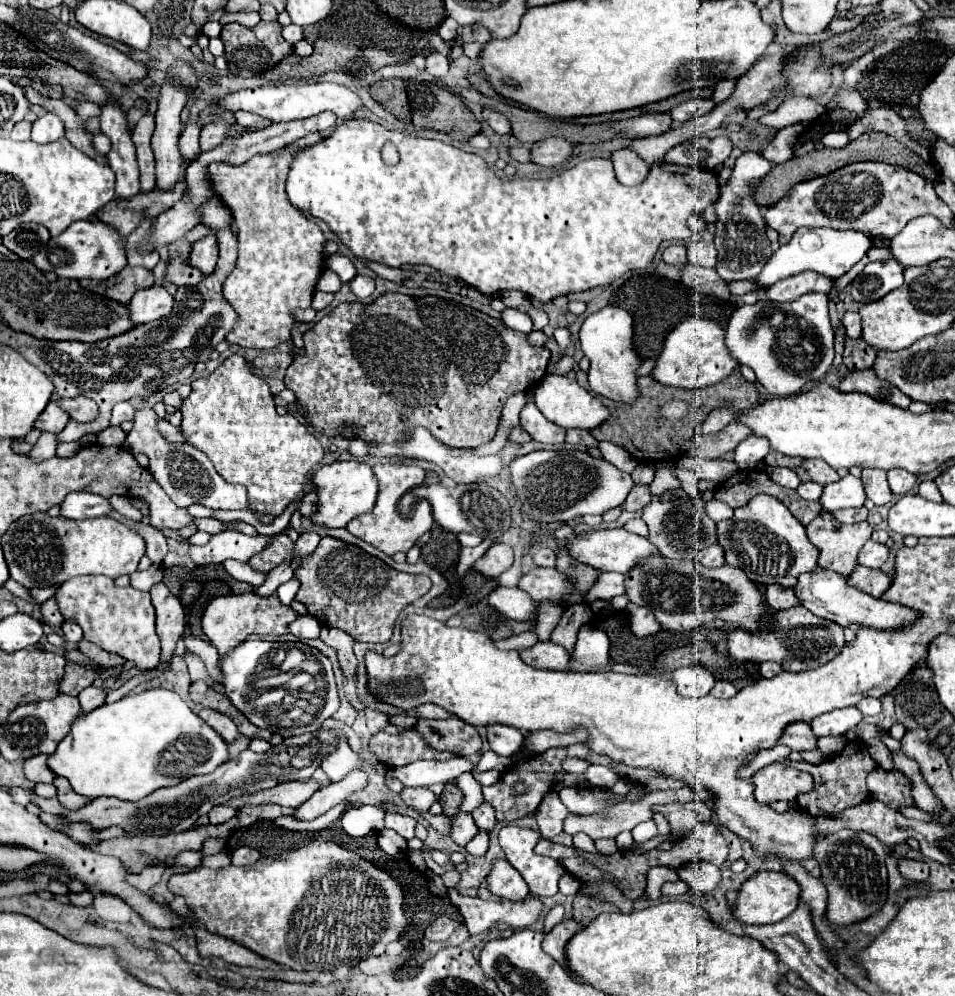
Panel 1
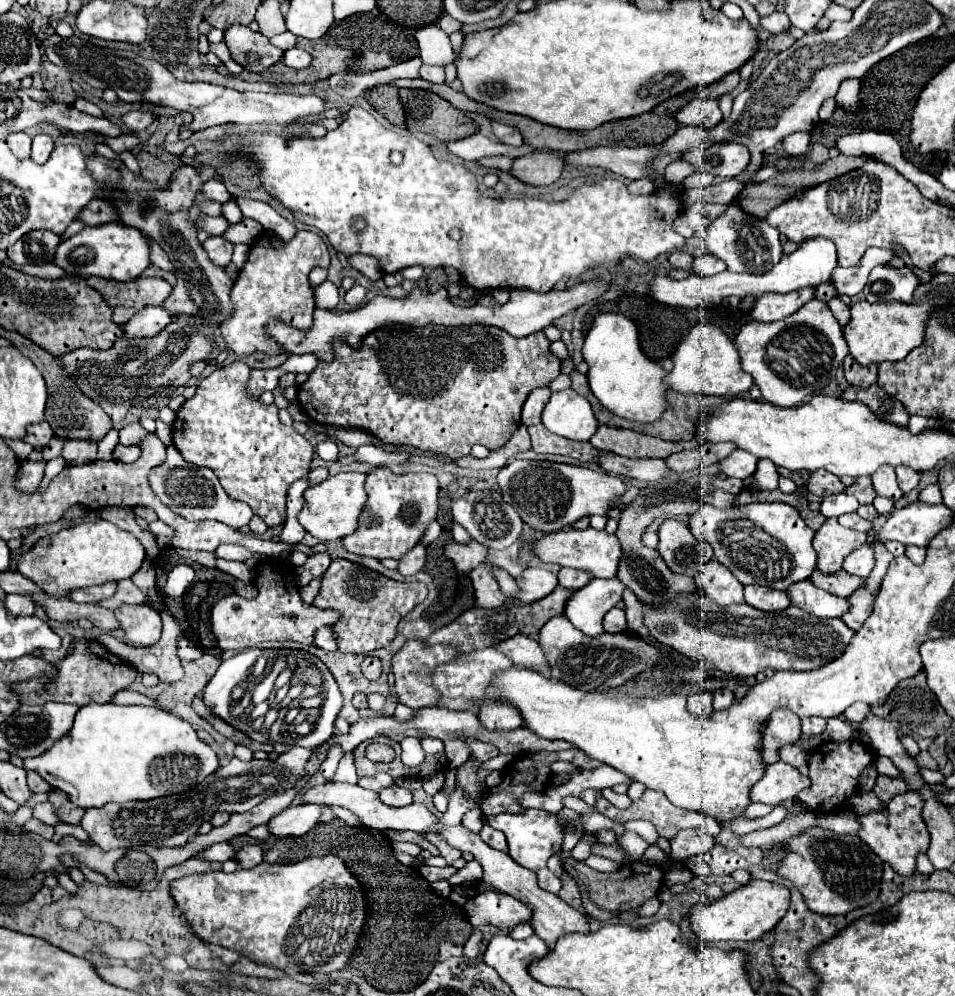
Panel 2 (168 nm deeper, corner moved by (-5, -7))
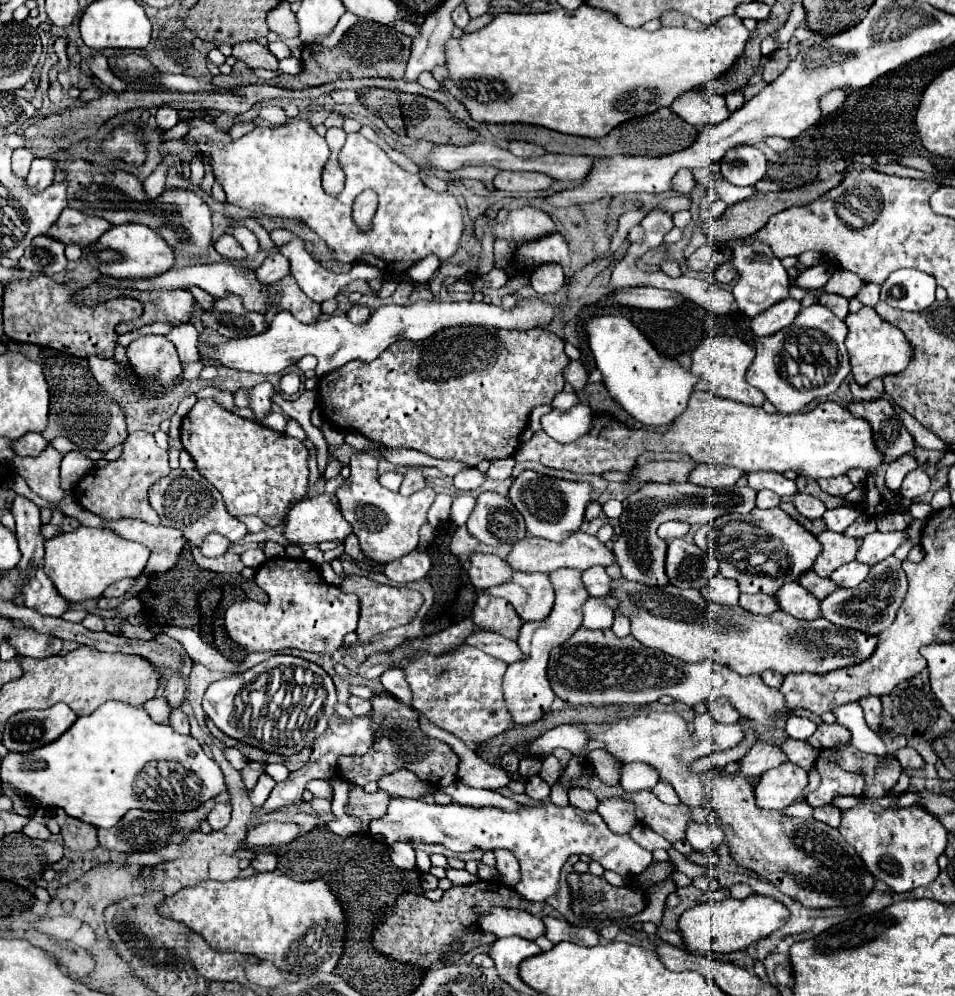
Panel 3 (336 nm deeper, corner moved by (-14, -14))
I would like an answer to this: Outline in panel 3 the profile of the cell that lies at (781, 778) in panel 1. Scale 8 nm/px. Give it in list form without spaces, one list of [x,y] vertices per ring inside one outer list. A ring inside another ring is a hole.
[[[783,764],[779,768],[761,774],[755,788],[755,800],[759,808],[783,810],[803,796],[807,788],[807,772],[797,764]]]

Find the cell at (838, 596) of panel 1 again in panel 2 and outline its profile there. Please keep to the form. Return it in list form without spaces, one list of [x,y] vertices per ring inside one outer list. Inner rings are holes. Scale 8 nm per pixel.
[[[808,579],[790,585],[786,593],[794,607],[800,607],[802,611],[814,613],[818,617],[842,617],[842,613],[848,611],[848,603],[844,597],[830,595],[812,585]]]

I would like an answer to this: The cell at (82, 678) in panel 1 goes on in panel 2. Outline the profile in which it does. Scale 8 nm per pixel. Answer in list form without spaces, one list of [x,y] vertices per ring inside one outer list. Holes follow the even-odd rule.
[[[74,639],[72,651],[56,665],[56,679],[28,679],[14,683],[14,693],[22,699],[20,705],[44,705],[48,701],[62,701],[62,703],[74,703],[78,707],[98,701],[98,703],[110,703],[112,697],[126,689],[134,679],[138,671],[122,661],[120,657],[112,655],[104,645],[92,639]]]

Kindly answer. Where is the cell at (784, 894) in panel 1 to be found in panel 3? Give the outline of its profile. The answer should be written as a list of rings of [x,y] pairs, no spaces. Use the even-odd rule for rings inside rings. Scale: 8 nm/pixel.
[[[751,894],[745,900],[725,898],[721,902],[705,902],[695,908],[689,908],[679,918],[679,930],[685,942],[685,948],[689,952],[713,952],[713,954],[729,954],[737,950],[747,950],[751,944],[761,940],[763,936],[769,936],[771,932],[779,930],[791,912],[783,908],[777,900],[771,900],[769,896]]]

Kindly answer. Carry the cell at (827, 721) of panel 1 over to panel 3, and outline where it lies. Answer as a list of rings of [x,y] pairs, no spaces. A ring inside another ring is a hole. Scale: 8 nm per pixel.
[[[791,716],[791,720],[787,720],[787,728],[785,728],[785,732],[795,740],[807,740],[809,736],[815,734],[815,730],[817,730],[817,724],[803,716]]]

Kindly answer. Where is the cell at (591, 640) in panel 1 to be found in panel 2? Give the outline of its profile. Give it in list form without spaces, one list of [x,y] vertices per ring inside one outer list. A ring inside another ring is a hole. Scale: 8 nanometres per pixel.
[[[592,579],[586,587],[572,593],[564,615],[586,635],[600,635],[604,615],[622,599],[624,585],[618,579]]]

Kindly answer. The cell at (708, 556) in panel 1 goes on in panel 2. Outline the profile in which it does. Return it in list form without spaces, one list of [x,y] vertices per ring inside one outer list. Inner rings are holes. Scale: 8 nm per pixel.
[[[708,561],[702,571],[696,575],[698,593],[718,601],[718,605],[726,607],[730,603],[744,601],[744,586],[718,561]]]

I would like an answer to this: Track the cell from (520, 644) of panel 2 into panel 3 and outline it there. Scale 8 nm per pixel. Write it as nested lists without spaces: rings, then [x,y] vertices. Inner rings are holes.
[[[475,632],[467,638],[467,644],[475,646],[475,648],[483,650],[485,654],[489,654],[493,658],[499,658],[507,664],[519,662],[523,658],[523,652],[521,652],[521,648],[517,646],[515,640],[493,634],[493,632]]]

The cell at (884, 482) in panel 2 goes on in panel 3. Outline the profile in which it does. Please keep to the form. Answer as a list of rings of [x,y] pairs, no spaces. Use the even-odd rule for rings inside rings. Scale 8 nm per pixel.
[[[905,454],[905,456],[897,458],[897,460],[893,460],[893,462],[887,466],[887,474],[885,474],[887,488],[889,488],[891,492],[897,492],[897,494],[899,494],[899,488],[901,488],[903,478],[905,478],[911,470],[915,470],[915,468],[917,468],[917,460],[915,460],[915,456],[911,456],[911,454]]]

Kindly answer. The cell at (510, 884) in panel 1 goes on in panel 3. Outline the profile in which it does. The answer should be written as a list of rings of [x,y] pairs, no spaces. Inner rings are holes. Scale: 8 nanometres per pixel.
[[[499,906],[491,908],[485,914],[479,914],[477,922],[483,932],[495,934],[497,938],[521,936],[525,940],[535,940],[545,932],[545,924],[541,922],[541,918],[535,918],[529,912],[519,912]]]

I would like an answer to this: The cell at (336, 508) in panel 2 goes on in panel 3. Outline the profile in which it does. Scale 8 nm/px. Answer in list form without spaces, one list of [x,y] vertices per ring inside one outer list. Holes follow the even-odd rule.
[[[323,492],[315,498],[303,498],[287,514],[285,536],[295,544],[311,544],[313,546],[319,542],[343,542],[349,534],[353,534],[351,524],[347,524],[347,520],[343,518],[337,498],[327,492]]]

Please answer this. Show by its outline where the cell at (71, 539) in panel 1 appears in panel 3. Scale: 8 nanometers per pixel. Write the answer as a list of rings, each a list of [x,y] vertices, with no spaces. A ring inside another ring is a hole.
[[[79,526],[75,532],[65,532],[45,542],[43,572],[53,580],[57,592],[71,604],[101,598],[105,588],[121,578],[137,578],[149,560],[147,546],[123,540],[107,528]]]

